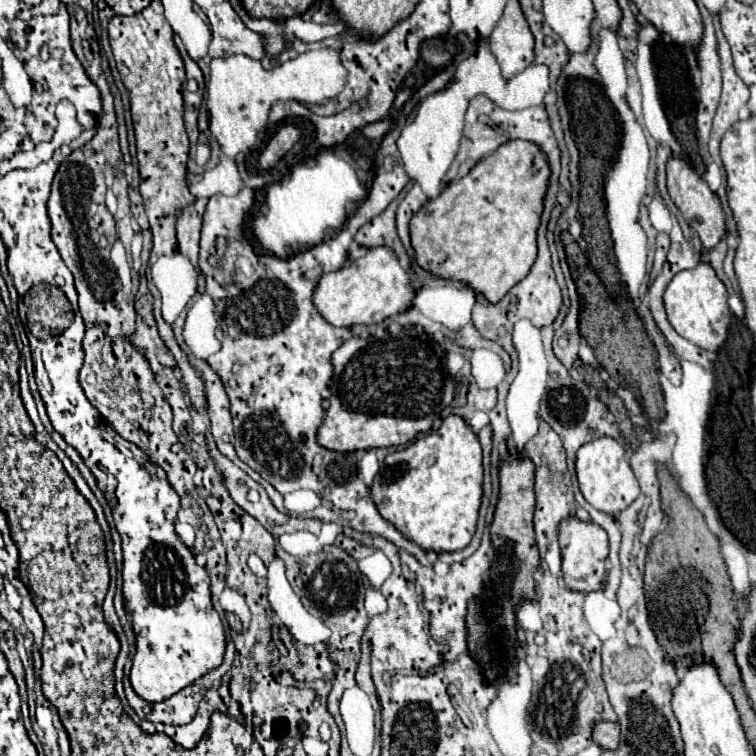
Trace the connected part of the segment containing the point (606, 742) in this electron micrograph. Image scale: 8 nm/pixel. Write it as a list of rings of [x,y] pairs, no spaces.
[[[597,723],[593,729],[593,741],[603,749],[617,749],[619,747],[619,725],[617,723]]]

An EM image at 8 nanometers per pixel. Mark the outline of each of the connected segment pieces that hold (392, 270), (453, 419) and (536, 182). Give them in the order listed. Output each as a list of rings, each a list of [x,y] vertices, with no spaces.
[[[371,247],[367,249],[367,253],[363,257],[359,257],[357,261],[341,267],[341,271],[333,271],[333,273],[325,273],[317,285],[317,291],[315,291],[315,305],[317,309],[321,311],[321,315],[337,325],[337,327],[353,327],[353,325],[375,325],[375,323],[381,323],[383,319],[387,319],[389,315],[393,313],[399,313],[403,311],[405,307],[411,305],[413,297],[415,297],[415,289],[411,289],[411,271],[401,267],[397,255],[393,253],[393,249],[389,247]]]
[[[459,415],[445,417],[443,425],[423,437],[417,437],[401,451],[387,455],[371,485],[371,497],[385,519],[389,519],[403,535],[409,535],[425,551],[457,551],[469,545],[477,527],[477,513],[483,497],[483,457],[479,437]]]
[[[523,139],[503,143],[489,157],[481,159],[467,177],[447,185],[439,197],[429,199],[413,215],[411,243],[417,263],[433,275],[463,281],[473,287],[475,293],[485,295],[489,303],[497,303],[497,299],[505,297],[513,285],[525,279],[537,259],[537,229],[541,223],[549,177],[549,159],[537,143]]]

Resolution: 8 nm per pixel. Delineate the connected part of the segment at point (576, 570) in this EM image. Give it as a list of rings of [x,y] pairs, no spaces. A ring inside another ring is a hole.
[[[577,517],[565,519],[559,527],[559,545],[563,555],[563,581],[571,591],[589,593],[589,591],[601,591],[605,587],[605,559],[607,559],[607,533],[595,525],[579,521]]]

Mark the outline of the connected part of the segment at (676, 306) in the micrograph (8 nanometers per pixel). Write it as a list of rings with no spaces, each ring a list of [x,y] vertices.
[[[701,259],[697,267],[679,271],[671,279],[663,301],[665,301],[669,323],[681,337],[685,337],[687,341],[691,341],[693,345],[697,345],[701,349],[717,351],[725,343],[727,333],[729,333],[731,311],[727,305],[727,297],[729,297],[729,293],[727,293],[723,281],[715,275],[715,269],[707,261]]]

